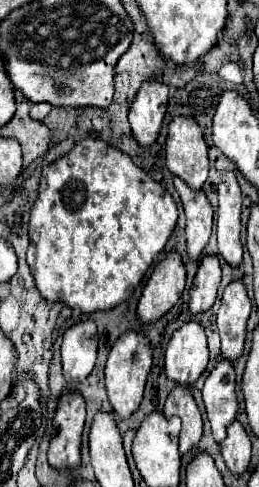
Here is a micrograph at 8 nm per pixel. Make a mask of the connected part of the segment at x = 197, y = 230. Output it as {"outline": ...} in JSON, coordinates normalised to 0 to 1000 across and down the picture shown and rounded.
{"outline":[[[668,363],[668,380],[707,413],[714,441],[722,441],[722,511],[737,532],[768,532],[807,483],[815,483],[815,462],[822,462],[822,429],[807,421],[807,409],[776,388],[745,392],[722,384],[722,376],[691,363]]]}

